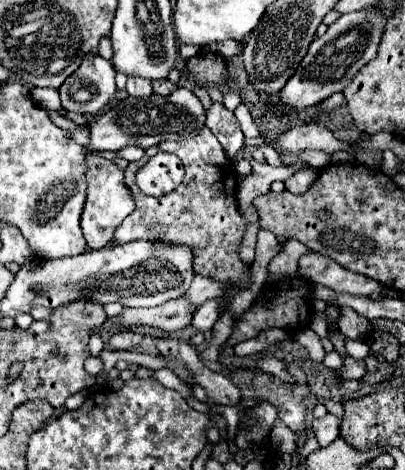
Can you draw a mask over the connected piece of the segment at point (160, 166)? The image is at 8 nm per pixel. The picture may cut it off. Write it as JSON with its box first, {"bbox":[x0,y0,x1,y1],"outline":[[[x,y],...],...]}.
{"bbox":[136,153,184,197],"outline":[[[158,153],[136,173],[136,183],[146,195],[156,197],[172,191],[180,183],[182,175],[184,167],[176,155]]]}

